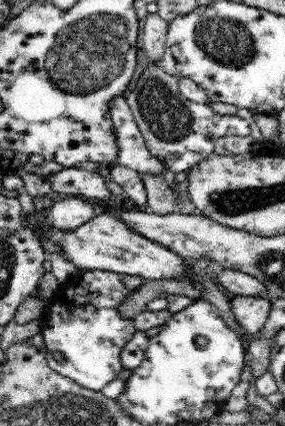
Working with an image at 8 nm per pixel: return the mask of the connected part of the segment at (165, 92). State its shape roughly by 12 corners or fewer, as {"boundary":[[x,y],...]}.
{"boundary":[[148,62],[126,98],[149,152],[176,174],[249,123],[183,97]]}

